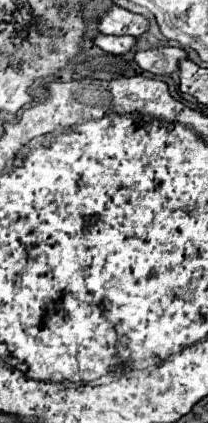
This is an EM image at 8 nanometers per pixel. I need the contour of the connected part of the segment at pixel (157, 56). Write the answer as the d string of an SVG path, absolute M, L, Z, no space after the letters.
M151 48L135 52L135 62L141 70L151 74L171 74L177 72L177 62L185 58L185 52L181 48Z

